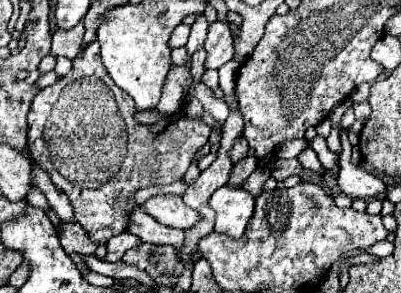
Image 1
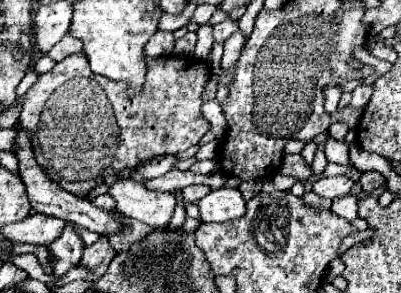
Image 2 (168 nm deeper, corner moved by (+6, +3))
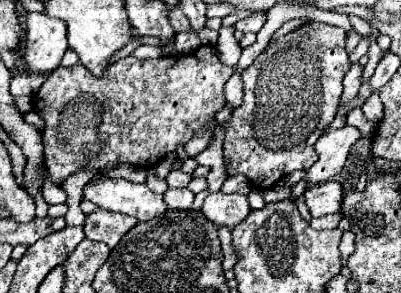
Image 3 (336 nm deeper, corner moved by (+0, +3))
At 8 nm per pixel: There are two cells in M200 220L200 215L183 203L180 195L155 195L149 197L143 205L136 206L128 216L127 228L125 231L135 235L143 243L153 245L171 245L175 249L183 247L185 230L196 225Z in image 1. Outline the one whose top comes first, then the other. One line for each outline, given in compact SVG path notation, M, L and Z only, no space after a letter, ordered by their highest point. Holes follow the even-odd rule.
M155 195L140 207L161 225L176 229L190 229L200 220L200 215L185 205L180 195Z
M136 206L128 216L127 228L125 231L135 235L143 243L152 243L153 245L171 245L175 249L183 247L185 230L176 229L161 225L151 215Z

